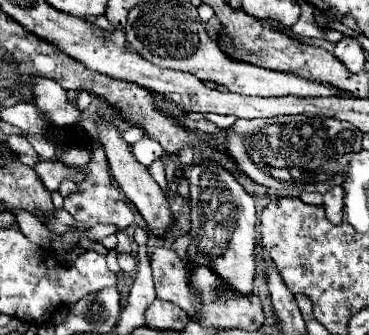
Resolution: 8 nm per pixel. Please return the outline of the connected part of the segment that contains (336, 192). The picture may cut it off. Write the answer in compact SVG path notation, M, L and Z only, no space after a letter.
M335 185L323 197L325 197L323 207L327 211L327 219L331 223L335 223L335 225L341 223L341 219L343 219L343 187L341 185Z

